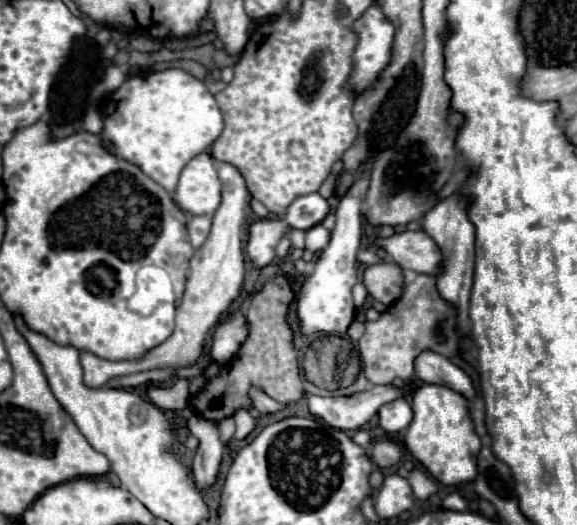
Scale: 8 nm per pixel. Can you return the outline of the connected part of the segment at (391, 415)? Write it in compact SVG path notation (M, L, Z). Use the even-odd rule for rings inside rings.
M395 399L391 403L385 403L377 415L381 429L385 429L387 433L399 433L407 429L413 419L413 411L409 409L409 401L405 399Z

